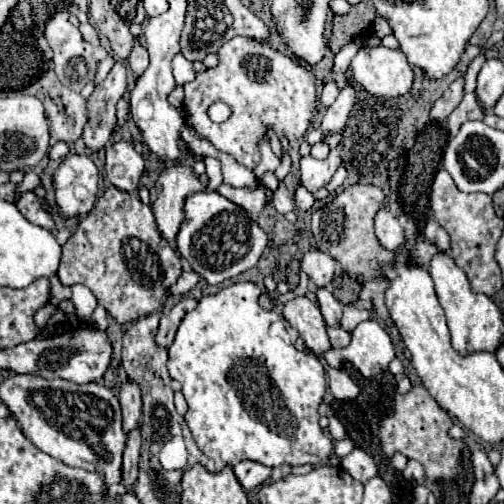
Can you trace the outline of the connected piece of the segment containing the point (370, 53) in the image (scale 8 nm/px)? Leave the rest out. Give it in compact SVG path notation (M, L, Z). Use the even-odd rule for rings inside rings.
M361 48L351 62L353 78L373 96L397 98L411 90L413 68L401 50Z

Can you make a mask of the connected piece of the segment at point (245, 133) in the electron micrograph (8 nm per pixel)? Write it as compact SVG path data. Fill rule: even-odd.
M235 36L225 42L217 58L219 64L215 68L197 72L195 80L183 86L185 122L217 150L231 154L239 164L253 170L261 162L259 144L263 140L269 142L269 130L289 142L305 136L317 112L317 78L295 58L247 36ZM215 102L225 102L231 108L231 116L225 122L217 124L207 116L209 106Z

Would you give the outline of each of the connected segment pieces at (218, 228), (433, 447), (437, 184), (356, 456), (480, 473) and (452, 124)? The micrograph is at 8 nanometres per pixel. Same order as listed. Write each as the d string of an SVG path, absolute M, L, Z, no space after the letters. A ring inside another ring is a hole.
M197 192L185 202L185 222L177 234L177 250L211 286L253 268L267 246L267 234L247 212L219 192Z
M413 386L409 394L395 396L393 416L381 420L379 440L383 454L391 458L395 452L401 452L407 458L419 460L429 480L449 480L459 472L459 458L465 448L463 440L453 440L447 436L451 424L451 416L441 410L441 406L431 398L431 394L423 386Z
M439 170L431 184L429 208L431 208L433 220L437 220L441 228L445 228L445 232L451 236L449 256L453 256L453 262L459 268L463 268L473 292L493 296L497 290L501 290L503 280L501 280L501 268L495 260L495 246L497 246L497 240L501 238L503 220L495 216L491 196L489 194L463 194L457 190L449 172Z
M355 448L351 454L341 458L341 466L361 484L367 484L373 476L377 476L377 466L375 466L373 458L367 452L363 452L361 448Z
M475 450L471 462L473 462L475 480L481 480L481 478L485 478L489 472L493 472L493 466L491 466L491 462L489 462L489 458L487 458L487 454L485 454L483 450Z
M465 94L461 104L451 112L445 121L446 129L451 136L457 134L461 128L461 124L465 124L465 120L483 120L483 110L481 104L477 102L475 94Z

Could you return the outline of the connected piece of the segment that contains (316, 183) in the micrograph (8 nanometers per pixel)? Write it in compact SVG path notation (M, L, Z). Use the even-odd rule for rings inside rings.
M343 144L331 148L325 160L315 160L313 156L301 158L301 184L309 192L323 188L331 180L335 170L341 166L341 156L343 156Z

